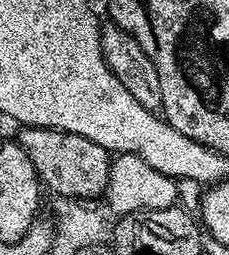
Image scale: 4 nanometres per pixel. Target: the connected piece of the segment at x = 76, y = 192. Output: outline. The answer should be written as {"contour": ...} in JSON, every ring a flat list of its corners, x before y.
{"contour":[[22,127,17,130,16,140,24,147,28,159,36,167,39,182,52,194,59,198,88,199,101,198,106,191,110,178,110,162,112,154,104,147,92,143,92,139,84,139,80,135,72,135,55,129,31,129]]}

